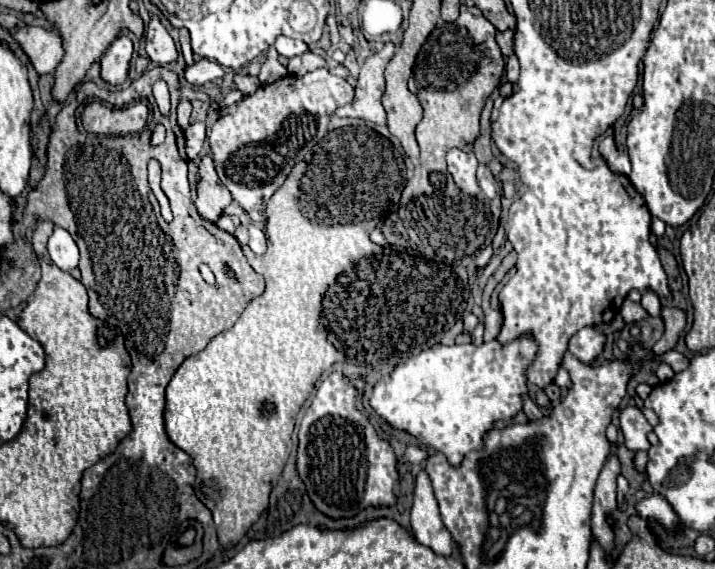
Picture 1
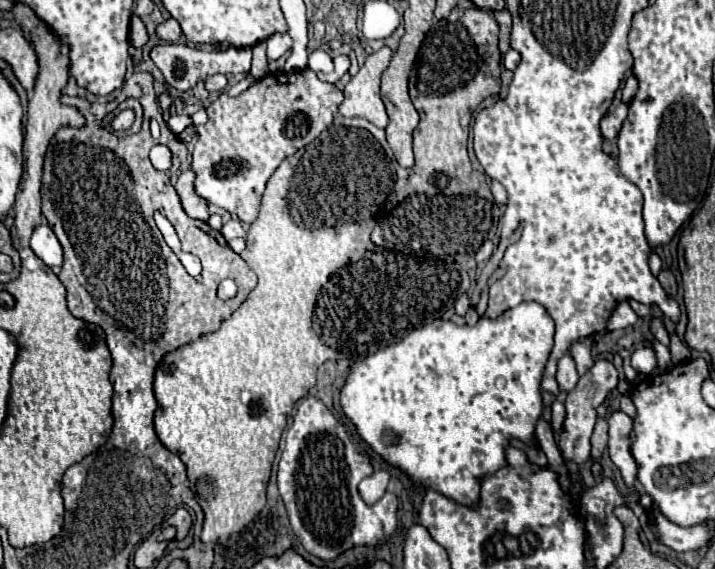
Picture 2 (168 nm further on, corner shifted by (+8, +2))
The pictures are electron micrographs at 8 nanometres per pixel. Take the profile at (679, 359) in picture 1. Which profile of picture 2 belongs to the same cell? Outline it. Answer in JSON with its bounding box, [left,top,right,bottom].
[632,347,656,373]

